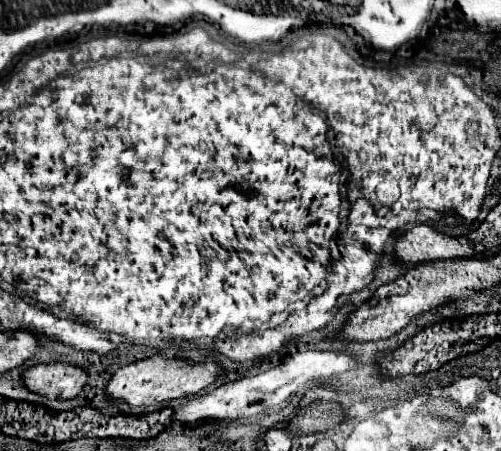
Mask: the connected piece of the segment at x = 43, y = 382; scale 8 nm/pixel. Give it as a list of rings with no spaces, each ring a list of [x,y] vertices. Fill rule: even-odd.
[[[37,364],[23,374],[25,386],[47,398],[75,398],[89,382],[87,368],[77,364]]]

